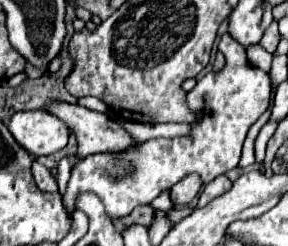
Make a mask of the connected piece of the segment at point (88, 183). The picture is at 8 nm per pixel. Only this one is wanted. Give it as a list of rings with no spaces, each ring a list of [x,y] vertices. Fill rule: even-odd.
[[[228,32],[222,34],[220,52],[226,56],[226,64],[218,72],[208,72],[186,94],[188,108],[198,114],[198,120],[190,124],[190,134],[180,138],[152,138],[130,146],[120,152],[98,152],[80,158],[72,170],[62,204],[66,210],[76,210],[76,200],[84,192],[96,194],[106,214],[114,224],[120,224],[136,206],[150,204],[160,192],[172,188],[188,174],[198,174],[202,184],[212,182],[216,176],[226,174],[238,166],[242,142],[248,128],[266,112],[270,100],[270,78],[264,70],[250,66],[246,50]]]

